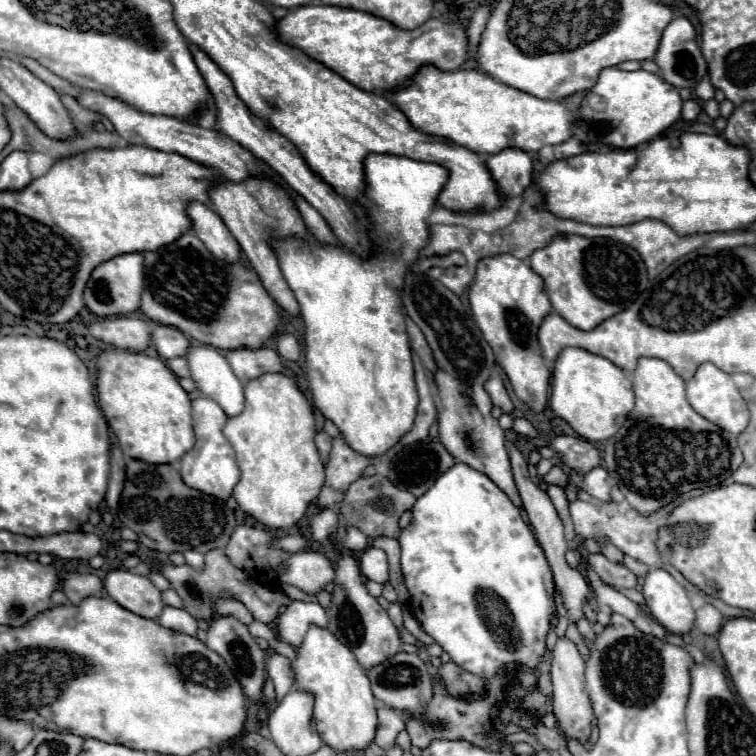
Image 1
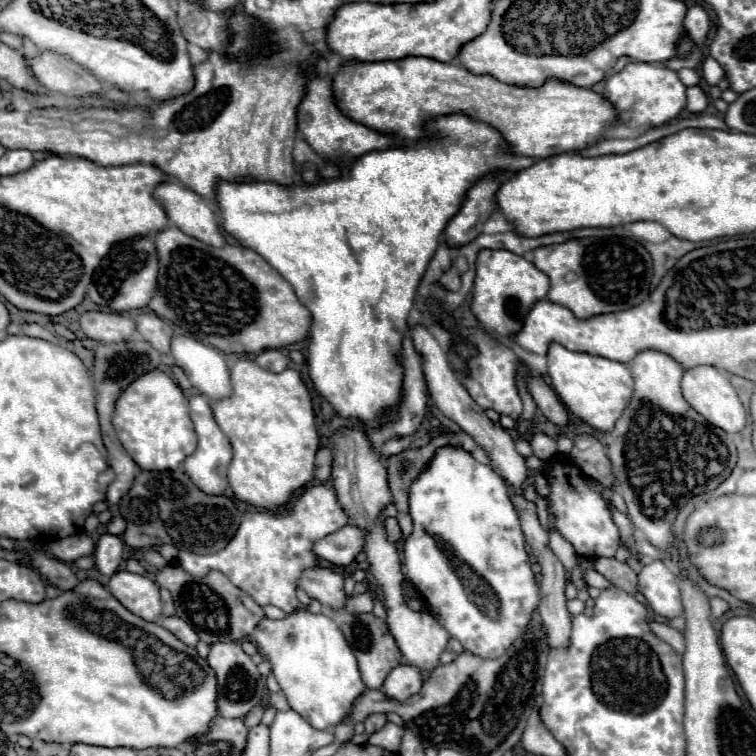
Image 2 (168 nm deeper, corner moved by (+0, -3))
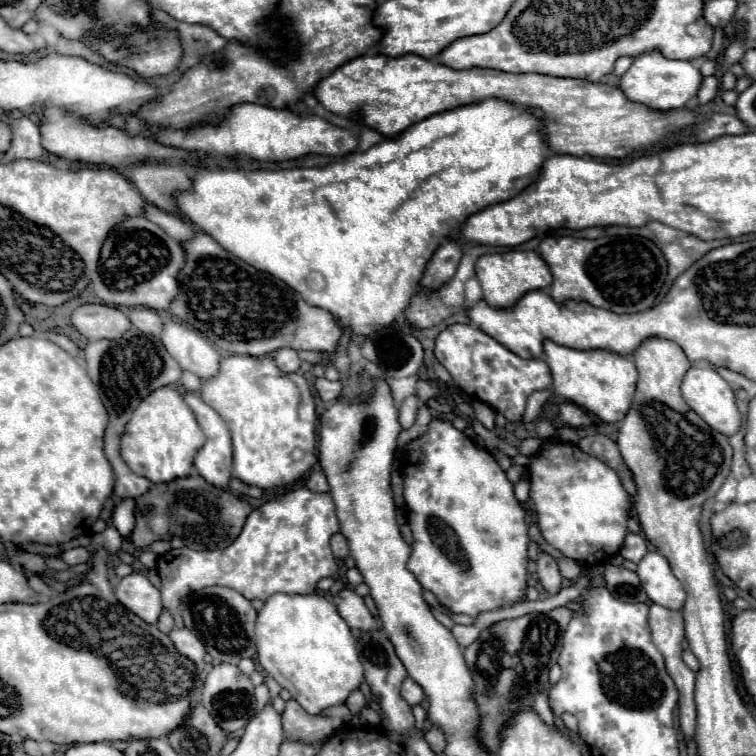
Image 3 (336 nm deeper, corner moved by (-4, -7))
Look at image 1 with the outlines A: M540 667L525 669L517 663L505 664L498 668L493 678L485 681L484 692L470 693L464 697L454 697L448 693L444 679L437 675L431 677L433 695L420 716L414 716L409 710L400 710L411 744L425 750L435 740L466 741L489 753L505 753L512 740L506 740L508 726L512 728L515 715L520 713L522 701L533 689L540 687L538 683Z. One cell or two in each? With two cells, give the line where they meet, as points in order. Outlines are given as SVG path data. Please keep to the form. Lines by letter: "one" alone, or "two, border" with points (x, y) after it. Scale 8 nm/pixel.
A: one

